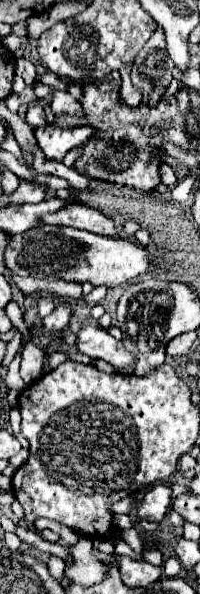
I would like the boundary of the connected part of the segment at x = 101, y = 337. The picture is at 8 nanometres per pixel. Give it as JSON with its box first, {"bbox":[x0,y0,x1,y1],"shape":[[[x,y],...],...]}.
{"bbox":[77,326,137,368],"shape":[[[83,326],[77,334],[77,348],[79,352],[91,358],[103,358],[105,362],[113,364],[115,368],[131,368],[137,364],[137,356],[123,348],[123,342],[113,338],[109,330],[97,326]]]}

